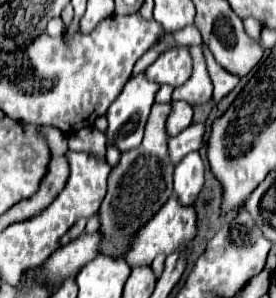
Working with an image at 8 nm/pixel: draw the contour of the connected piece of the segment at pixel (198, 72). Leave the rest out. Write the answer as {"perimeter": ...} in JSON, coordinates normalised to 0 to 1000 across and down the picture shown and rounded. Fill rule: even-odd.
{"perimeter":[[[681,154],[703,228],[696,228],[696,255],[681,262],[681,275],[667,275],[659,289],[630,295],[630,336],[667,336],[681,349],[725,349],[725,342],[754,342],[768,329],[768,268],[754,262],[746,242],[746,208],[732,188],[732,161],[725,154]]]}

